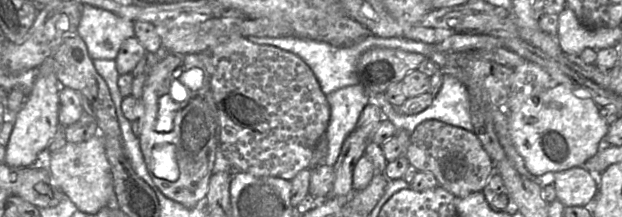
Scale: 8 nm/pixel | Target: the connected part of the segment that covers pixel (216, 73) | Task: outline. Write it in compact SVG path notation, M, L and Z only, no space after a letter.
M245 37L231 38L211 48L200 52L202 61L209 74L209 92L205 97L214 109L219 122L219 143L225 158L236 169L235 172L246 172L254 176L279 177L286 180L293 179L296 174L307 168L313 167L313 152L322 140L329 125L331 111L326 95L323 93L319 82L310 67L296 54L282 50L271 45L259 45L250 42Z

